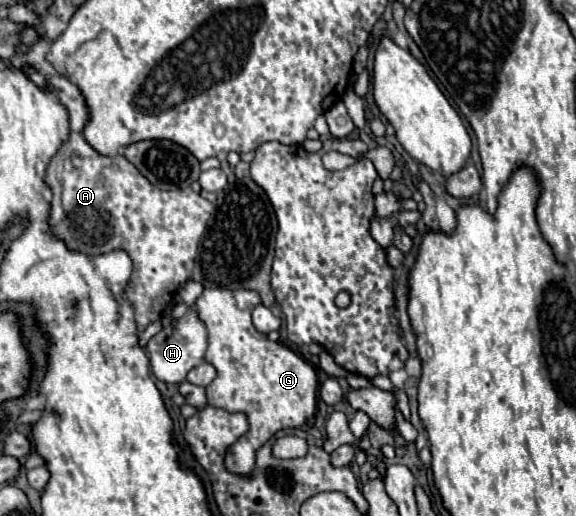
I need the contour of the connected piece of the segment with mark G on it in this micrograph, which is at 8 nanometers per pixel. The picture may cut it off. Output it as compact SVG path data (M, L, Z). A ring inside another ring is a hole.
M204 289L196 299L200 319L208 327L206 361L218 371L216 379L206 387L208 405L222 407L226 411L242 411L248 415L250 429L240 437L226 453L226 467L232 473L250 473L254 467L254 453L262 443L272 439L280 429L302 427L316 411L318 379L314 367L300 355L274 343L266 333L260 333L252 325L252 309L260 303L260 295L248 289ZM234 349L254 349L250 355L238 355Z

